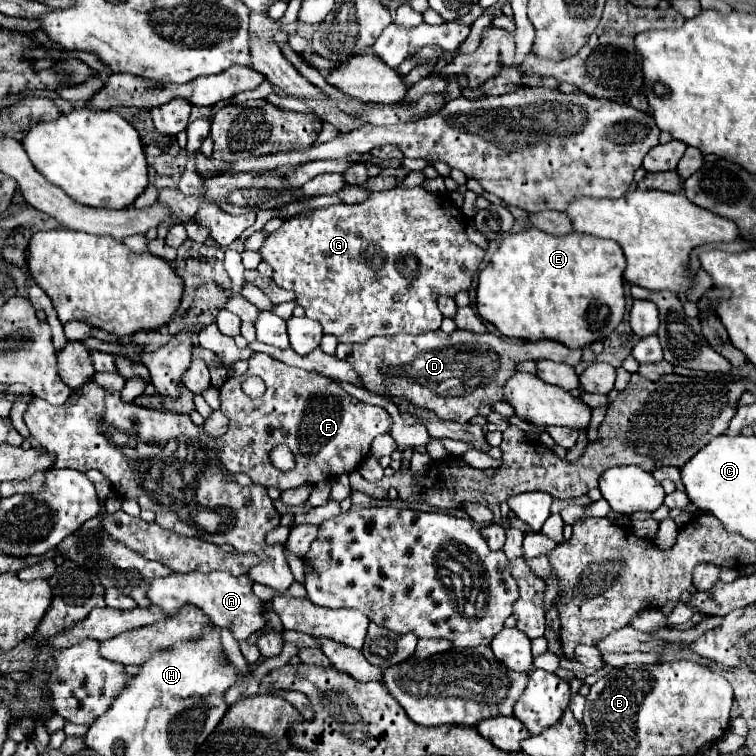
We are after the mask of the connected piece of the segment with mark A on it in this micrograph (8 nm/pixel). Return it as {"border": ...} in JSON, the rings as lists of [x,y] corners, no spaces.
{"border":[[[190,571],[190,573],[170,573],[166,577],[156,579],[150,585],[148,591],[148,601],[150,605],[160,607],[166,615],[174,615],[182,605],[190,603],[202,609],[216,627],[228,627],[234,631],[234,637],[238,641],[248,639],[252,633],[260,631],[264,625],[262,619],[262,601],[252,595],[252,579],[248,575],[228,575],[226,571],[212,571],[212,573],[200,573],[200,571]]]}

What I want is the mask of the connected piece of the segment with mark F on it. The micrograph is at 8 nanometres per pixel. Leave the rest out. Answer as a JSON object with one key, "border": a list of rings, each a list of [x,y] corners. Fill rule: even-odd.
{"border":[[[254,353],[250,357],[250,367],[248,367],[248,371],[244,375],[226,379],[226,383],[220,387],[220,399],[222,399],[220,411],[230,421],[228,431],[218,439],[218,447],[222,449],[220,461],[224,463],[224,467],[230,473],[240,473],[242,471],[242,473],[250,475],[250,479],[254,483],[260,483],[264,487],[278,487],[280,491],[298,489],[298,487],[302,487],[306,483],[316,485],[318,481],[334,479],[338,475],[354,471],[370,455],[372,439],[376,435],[380,435],[380,433],[388,433],[390,427],[392,427],[392,419],[386,413],[386,409],[354,399],[336,381],[332,381],[332,379],[328,379],[328,377],[316,373],[316,371],[288,367],[288,365],[268,357],[264,353]],[[252,375],[260,377],[266,383],[266,393],[262,397],[258,397],[258,399],[246,397],[242,393],[242,389],[240,389],[242,381],[252,377]],[[276,445],[288,445],[294,451],[296,467],[292,471],[280,471],[270,463],[268,453]]]}

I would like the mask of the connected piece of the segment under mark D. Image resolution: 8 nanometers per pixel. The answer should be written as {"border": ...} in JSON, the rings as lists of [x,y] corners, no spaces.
{"border":[[[432,331],[424,335],[390,335],[390,337],[372,337],[368,343],[340,343],[336,349],[336,355],[344,361],[350,361],[354,369],[360,373],[364,379],[366,387],[376,391],[376,393],[390,393],[402,399],[408,399],[416,403],[418,407],[434,411],[440,419],[446,421],[458,421],[458,423],[468,423],[474,415],[488,415],[492,409],[492,403],[502,401],[502,385],[506,379],[510,379],[516,371],[516,363],[524,359],[548,359],[550,361],[566,363],[566,365],[576,365],[582,361],[582,349],[568,349],[560,345],[558,341],[542,339],[536,343],[508,343],[492,333],[476,335],[470,331],[454,331],[446,335],[444,331]]]}

